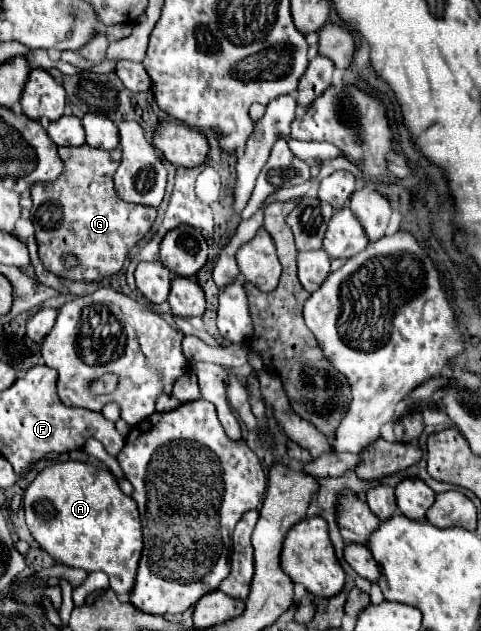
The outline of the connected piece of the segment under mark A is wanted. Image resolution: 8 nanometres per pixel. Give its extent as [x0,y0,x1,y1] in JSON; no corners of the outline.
[23,462,143,594]

